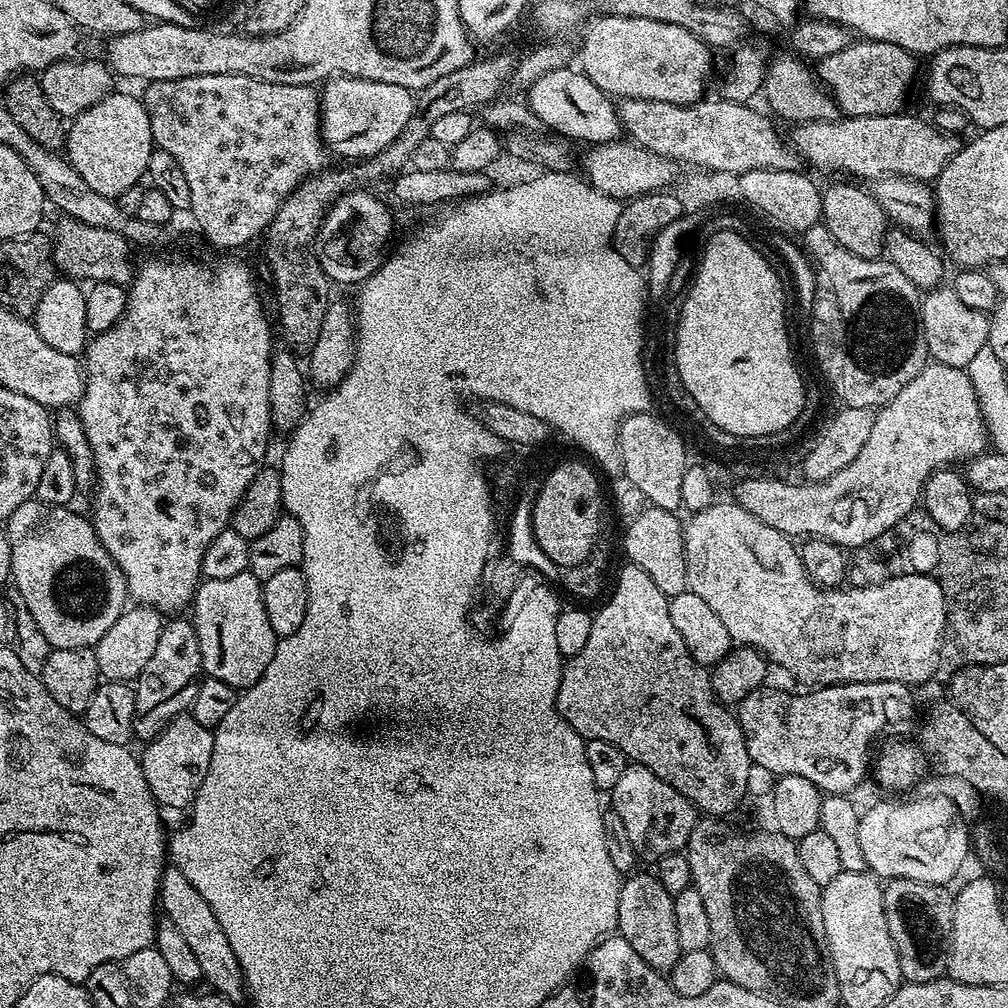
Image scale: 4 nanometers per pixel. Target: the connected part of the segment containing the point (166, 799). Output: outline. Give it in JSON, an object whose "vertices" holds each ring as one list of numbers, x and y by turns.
{"vertices":[[190,714,175,716,157,736,143,745,138,759,142,774,157,804,165,809,188,808,196,800,198,790,210,770,210,754,214,754,213,729,202,726]]}

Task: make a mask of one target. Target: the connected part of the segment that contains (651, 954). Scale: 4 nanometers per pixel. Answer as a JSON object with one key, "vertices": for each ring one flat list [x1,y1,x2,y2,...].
{"vertices":[[633,871,631,874,623,877,620,885,620,893,618,894,618,918,616,926,619,935,626,938,626,942,630,942,630,946,634,946,634,950,638,950,645,962,661,974,671,973,674,962,678,962,681,951,678,946,678,925,674,919,674,897,668,893,666,886,662,886,662,882,658,882,658,878,651,871,640,872]]}

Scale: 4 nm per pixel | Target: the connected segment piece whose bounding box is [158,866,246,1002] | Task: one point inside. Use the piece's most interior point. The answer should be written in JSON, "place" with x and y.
{"place":[179,899]}

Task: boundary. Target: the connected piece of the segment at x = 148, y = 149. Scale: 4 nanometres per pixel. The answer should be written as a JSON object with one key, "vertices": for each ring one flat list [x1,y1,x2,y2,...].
{"vertices":[[120,90,90,106,66,128,66,159,86,178,86,186,103,196,119,198,126,190,137,187,140,179,145,179,153,147,143,99,139,95,127,96]]}

